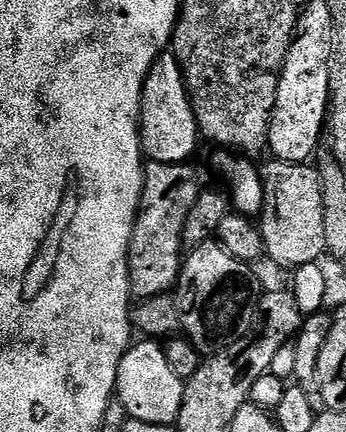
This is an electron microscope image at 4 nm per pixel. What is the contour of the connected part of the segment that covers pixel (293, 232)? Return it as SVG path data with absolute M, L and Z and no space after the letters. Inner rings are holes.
M275 158L269 161L262 168L264 208L258 214L267 259L287 270L315 264L316 259L326 252L322 186L317 169L311 163L295 164Z

